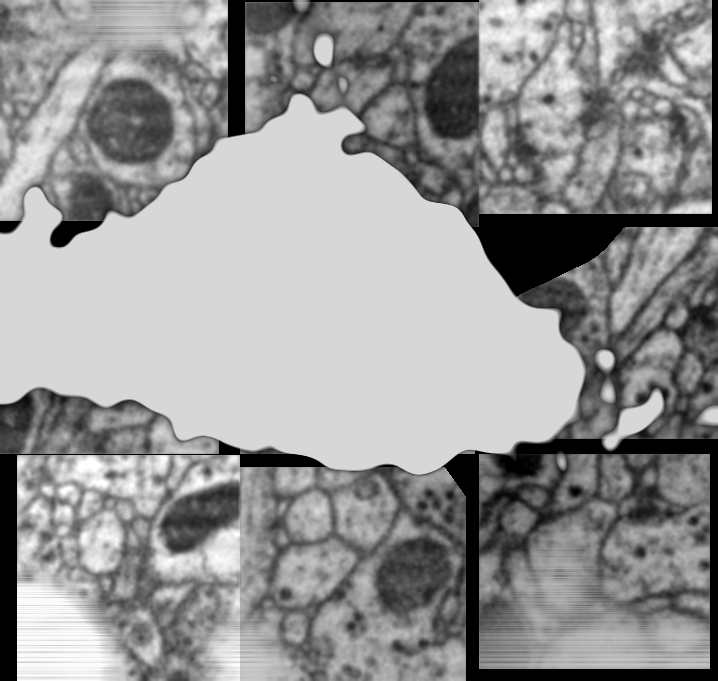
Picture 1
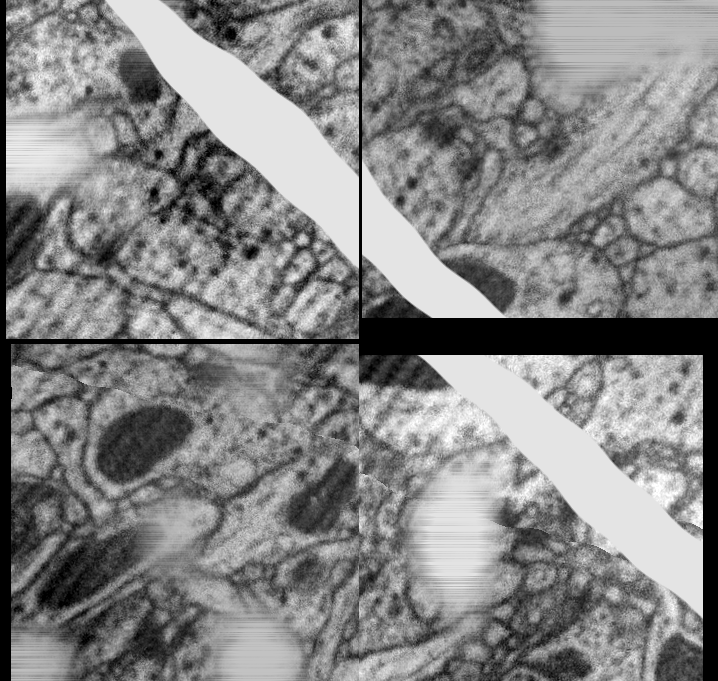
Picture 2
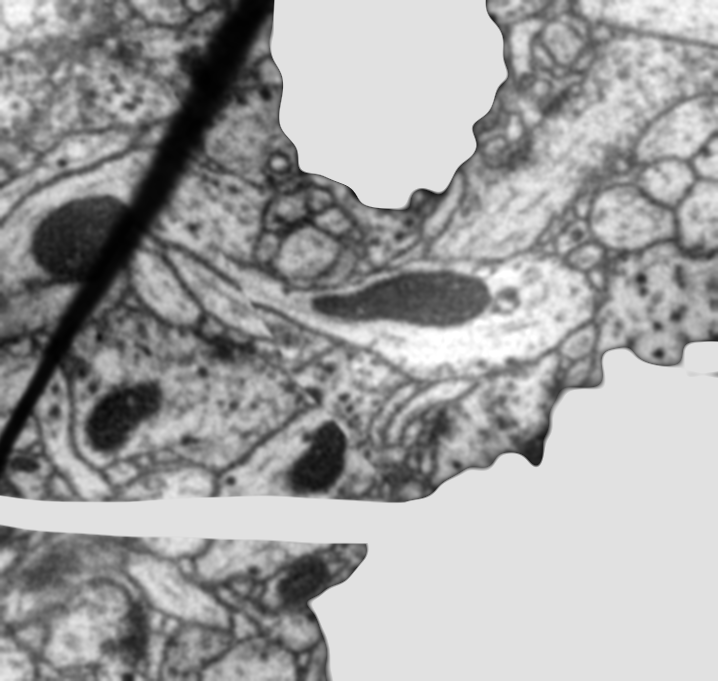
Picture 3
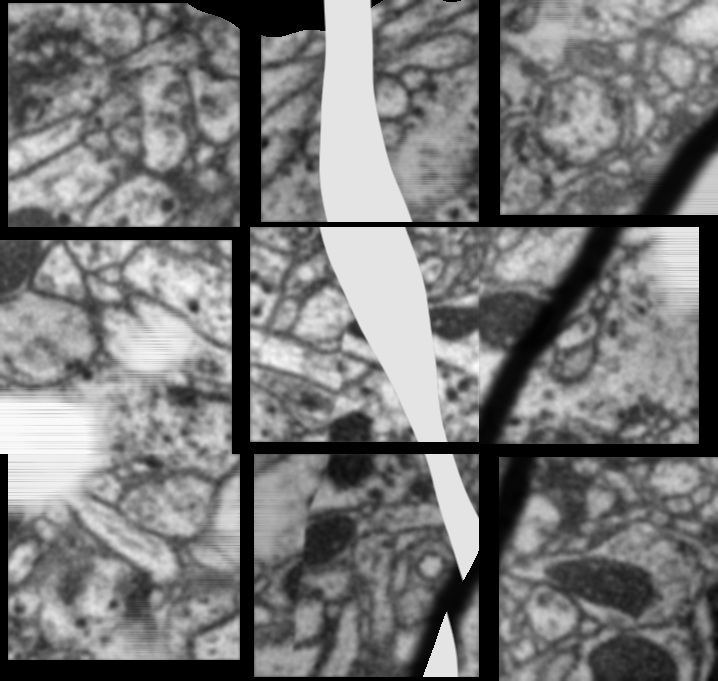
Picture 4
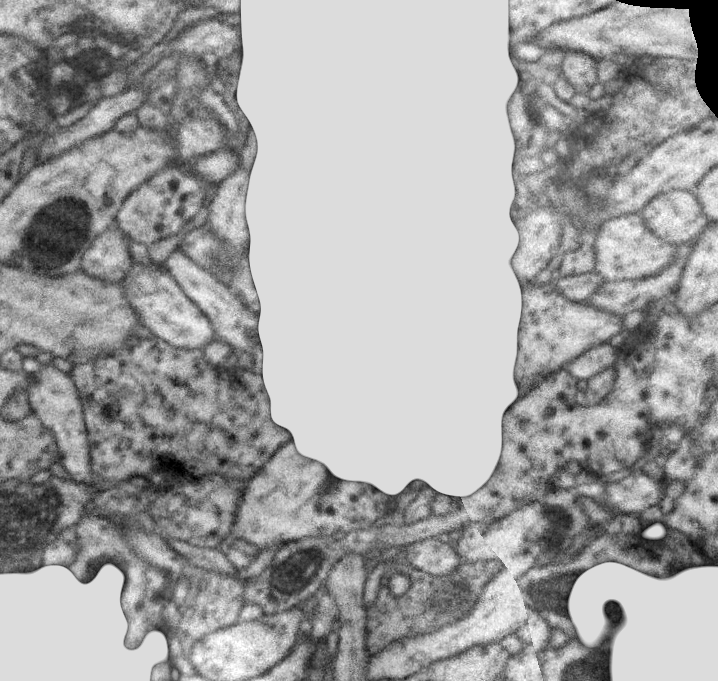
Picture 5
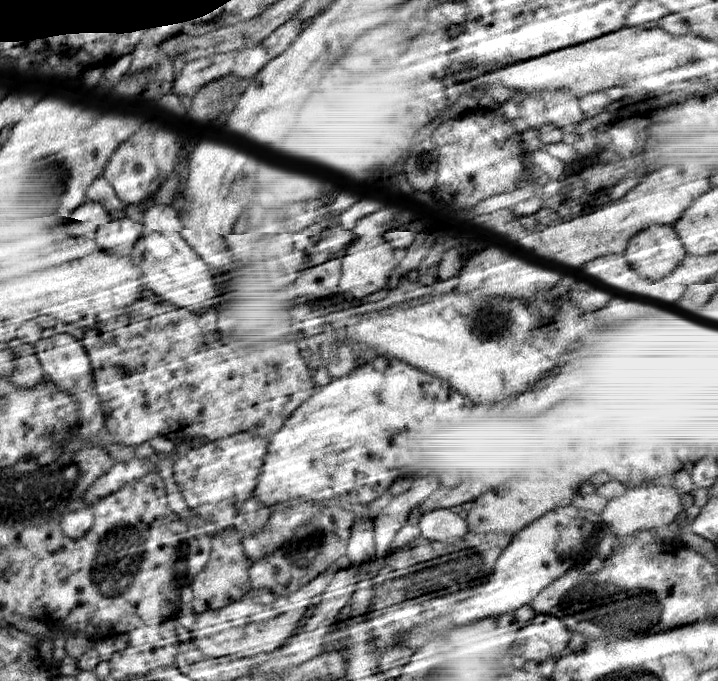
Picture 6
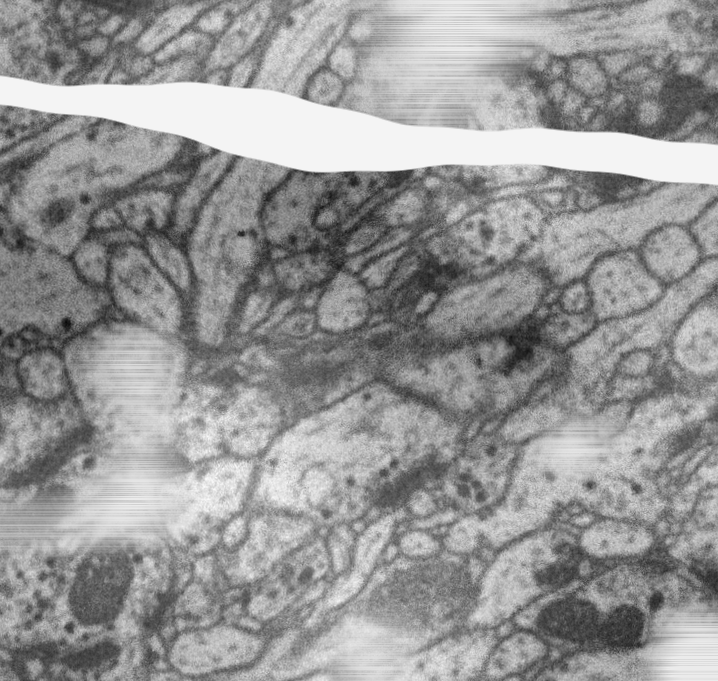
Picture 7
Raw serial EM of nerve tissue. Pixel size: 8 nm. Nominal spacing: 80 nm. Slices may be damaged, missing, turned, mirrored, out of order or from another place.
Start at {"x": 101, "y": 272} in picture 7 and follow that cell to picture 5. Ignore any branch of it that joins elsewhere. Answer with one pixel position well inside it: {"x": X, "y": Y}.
{"x": 109, "y": 259}

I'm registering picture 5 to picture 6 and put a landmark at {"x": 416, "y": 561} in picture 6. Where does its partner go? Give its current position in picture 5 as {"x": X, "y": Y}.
{"x": 405, "y": 589}

